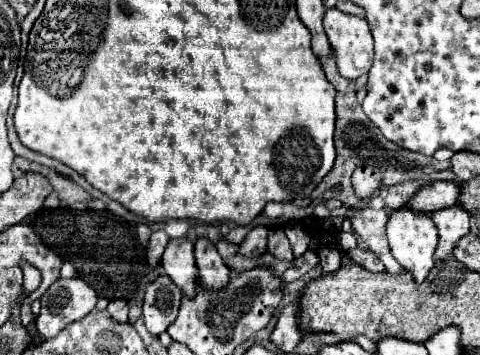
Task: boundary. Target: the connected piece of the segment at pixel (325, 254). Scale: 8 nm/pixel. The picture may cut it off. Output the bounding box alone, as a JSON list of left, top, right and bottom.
[318,248,342,274]

